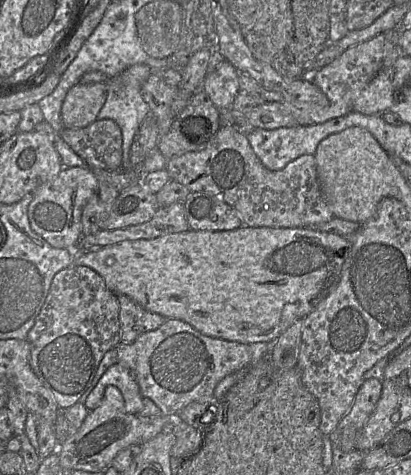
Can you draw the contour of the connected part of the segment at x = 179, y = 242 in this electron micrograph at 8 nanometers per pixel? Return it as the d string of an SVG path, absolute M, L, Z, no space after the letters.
M242 226L227 231L191 230L173 233L154 239L123 241L96 251L88 251L74 256L74 265L86 266L97 272L105 281L108 289L115 295L125 295L133 299L144 309L160 314L167 319L179 319L205 336L239 342L272 344L284 331L299 320L305 319L314 308L338 285L342 266L350 252L350 240L346 237L318 231L312 228L272 228Z

